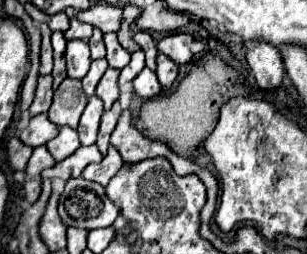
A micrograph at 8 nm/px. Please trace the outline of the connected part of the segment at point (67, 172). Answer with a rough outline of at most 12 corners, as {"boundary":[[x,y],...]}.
{"boundary":[[81,146],[41,172],[43,178],[77,178],[87,164],[101,162],[97,146]]}

